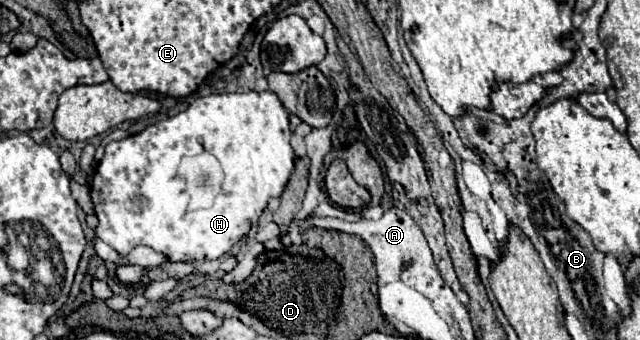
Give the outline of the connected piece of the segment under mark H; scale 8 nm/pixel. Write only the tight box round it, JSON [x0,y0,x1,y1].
[91,92,295,262]

